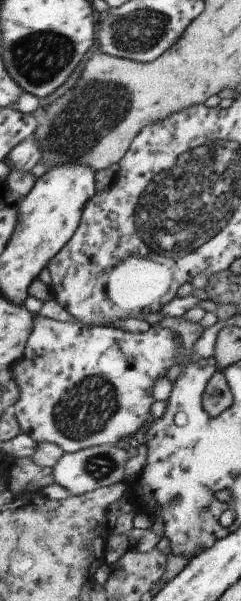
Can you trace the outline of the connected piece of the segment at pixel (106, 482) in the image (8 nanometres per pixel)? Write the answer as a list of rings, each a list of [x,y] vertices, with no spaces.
[[[117,444],[91,446],[76,452],[65,452],[52,468],[54,483],[64,487],[70,495],[81,496],[115,484],[125,485],[125,463],[129,455]]]

